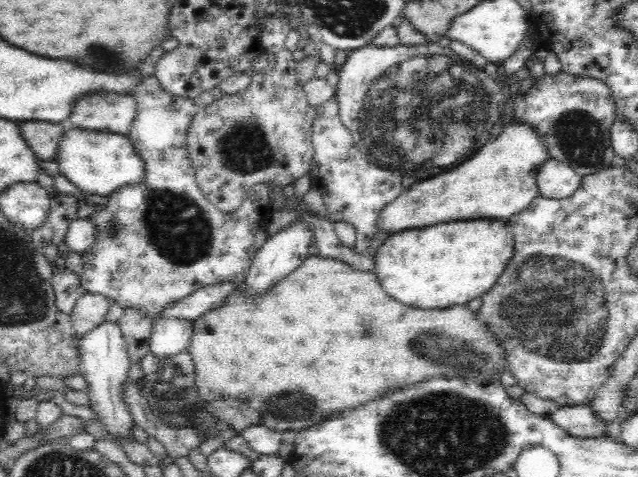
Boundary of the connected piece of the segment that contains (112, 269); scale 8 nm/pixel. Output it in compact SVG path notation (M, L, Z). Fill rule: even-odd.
M155 74L142 77L130 91L136 101L136 114L128 133L133 147L145 160L147 176L144 183L121 187L111 195L110 200L95 213L94 225L99 230L99 242L85 253L82 259L80 285L88 295L105 296L117 303L124 311L132 310L135 314L145 315L147 320L155 321L173 303L191 295L197 289L209 284L231 280L237 284L245 279L253 257L270 239L266 225L274 213L271 193L277 189L273 184L253 185L248 197L243 199L237 211L224 213L216 209L203 196L197 186L195 173L188 158L186 137L192 117L213 100L221 97L217 87L209 88L196 98L175 96L161 86Z

